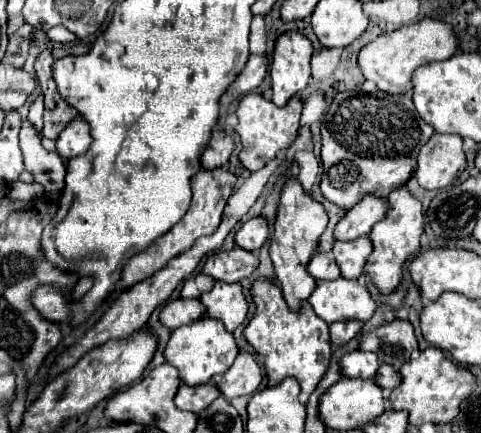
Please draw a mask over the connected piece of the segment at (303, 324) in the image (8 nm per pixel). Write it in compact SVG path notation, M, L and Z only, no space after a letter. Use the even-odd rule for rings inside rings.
M258 278L250 292L256 310L244 328L244 338L262 358L268 386L276 386L280 380L292 376L298 380L302 388L302 404L306 404L312 390L316 390L316 382L320 382L320 376L324 376L324 370L328 370L328 362L332 358L332 346L328 344L328 324L322 318L316 318L308 302L304 302L298 312L292 312L274 280Z

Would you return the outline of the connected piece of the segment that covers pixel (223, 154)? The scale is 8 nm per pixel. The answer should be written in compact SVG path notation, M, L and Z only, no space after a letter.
M214 130L208 146L200 154L200 166L204 170L222 168L222 166L226 166L232 150L234 150L234 140L224 130Z

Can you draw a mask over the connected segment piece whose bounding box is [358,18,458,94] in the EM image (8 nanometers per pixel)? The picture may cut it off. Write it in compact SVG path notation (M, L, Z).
M424 18L416 24L402 26L394 32L382 34L370 44L366 44L358 54L358 64L366 80L372 80L382 92L388 94L408 94L412 92L410 76L418 66L424 66L434 60L450 58L458 50L458 38L450 24L440 20Z

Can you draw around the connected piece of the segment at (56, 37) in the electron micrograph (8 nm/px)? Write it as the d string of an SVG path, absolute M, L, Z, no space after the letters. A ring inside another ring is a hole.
M56 26L56 28L48 30L48 38L54 42L62 42L62 44L76 40L76 36L70 30L64 30L64 26Z

